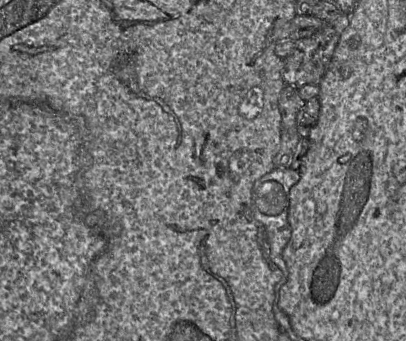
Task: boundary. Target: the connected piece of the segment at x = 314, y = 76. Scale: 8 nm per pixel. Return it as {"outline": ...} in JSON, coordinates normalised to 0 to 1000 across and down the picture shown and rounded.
{"outline":[[[835,38],[813,62],[798,62],[798,76],[781,97],[764,109],[727,117],[724,147],[697,170],[695,226],[702,249],[717,249],[736,261],[749,249],[783,249],[788,243],[810,194],[840,100],[860,76],[860,47],[850,38]]]}

